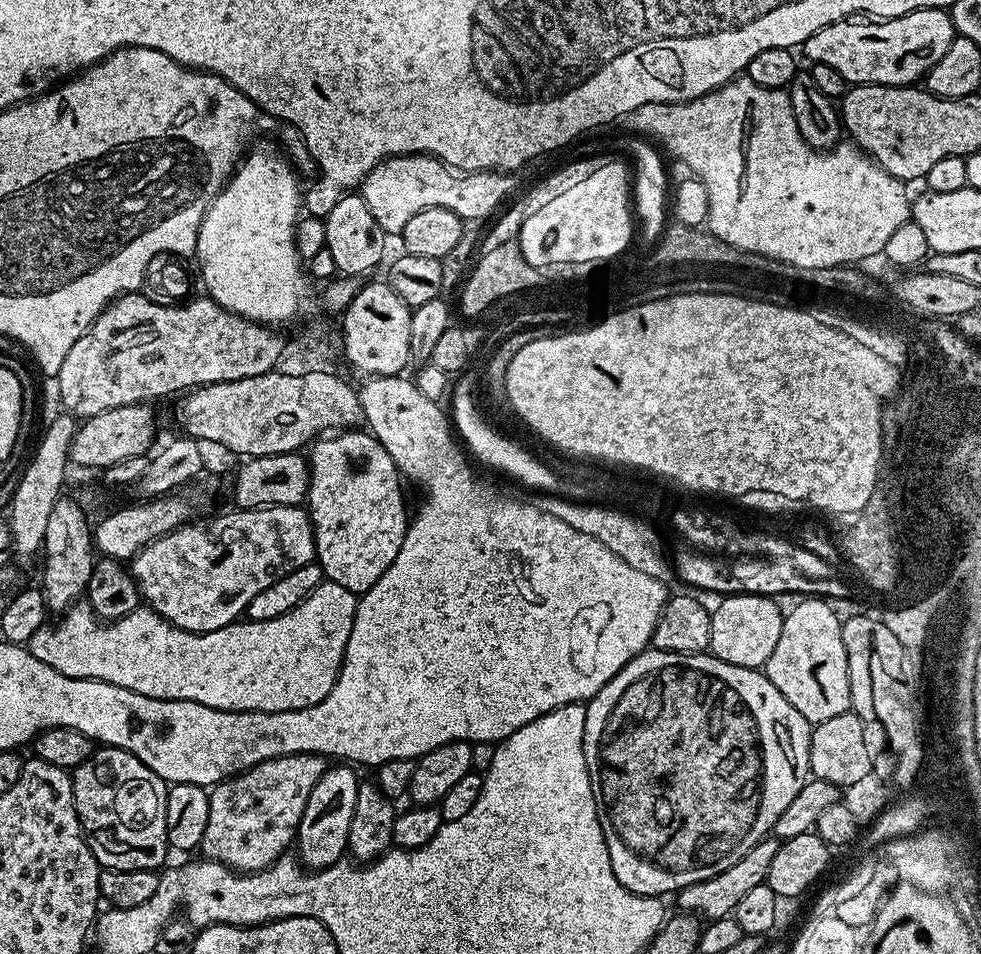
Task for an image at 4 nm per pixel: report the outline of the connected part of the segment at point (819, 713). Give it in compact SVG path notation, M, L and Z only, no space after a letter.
M804 598L792 609L787 609L782 635L778 638L778 646L774 646L774 654L764 663L762 669L768 681L806 718L809 724L815 726L826 722L836 715L847 713L852 708L852 687L848 677L848 663L846 662L846 646L842 642L842 616L835 612L833 605L824 598Z

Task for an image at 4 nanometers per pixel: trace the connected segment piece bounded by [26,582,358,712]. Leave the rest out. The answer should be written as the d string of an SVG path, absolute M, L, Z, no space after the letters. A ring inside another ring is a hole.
M322 582L298 606L294 606L294 610L290 610L278 618L237 622L227 624L225 628L219 628L213 632L198 633L187 632L178 626L174 626L170 621L162 619L153 608L147 606L136 608L130 614L126 614L114 622L101 622L87 602L77 602L67 612L63 613L62 618L57 619L60 621L53 628L51 626L39 628L33 634L32 639L28 641L26 647L28 651L34 654L34 658L46 662L46 666L54 666L54 670L58 670L70 678L101 680L102 682L110 682L114 686L122 686L126 690L134 690L134 694L146 694L150 698L158 698L159 700L189 700L218 710L230 710L231 712L285 712L286 710L309 708L318 702L322 702L322 698L326 698L326 694L330 694L330 690L340 673L340 663L344 660L346 642L350 638L350 630L354 626L357 603L357 593L346 590L346 586Z

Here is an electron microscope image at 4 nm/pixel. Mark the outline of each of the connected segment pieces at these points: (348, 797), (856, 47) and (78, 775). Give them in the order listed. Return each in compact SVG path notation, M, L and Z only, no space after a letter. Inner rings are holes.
M325 767L322 778L318 778L314 790L310 790L310 802L306 802L306 810L300 819L299 828L296 829L294 848L295 851L300 851L298 859L308 870L339 864L348 852L350 818L354 818L354 801L358 798L360 780L351 772L351 767L336 767L340 768Z
M920 8L908 15L889 17L883 20L859 20L846 19L816 31L802 45L811 63L824 64L838 70L840 74L851 84L876 84L907 87L921 81L931 66L942 58L950 48L950 42L956 35L956 29L950 15L941 8Z
M100 746L92 757L71 769L72 793L80 827L87 833L87 841L94 858L104 868L114 870L156 870L170 853L166 834L166 802L169 785L154 770L150 770L134 754L121 748Z

